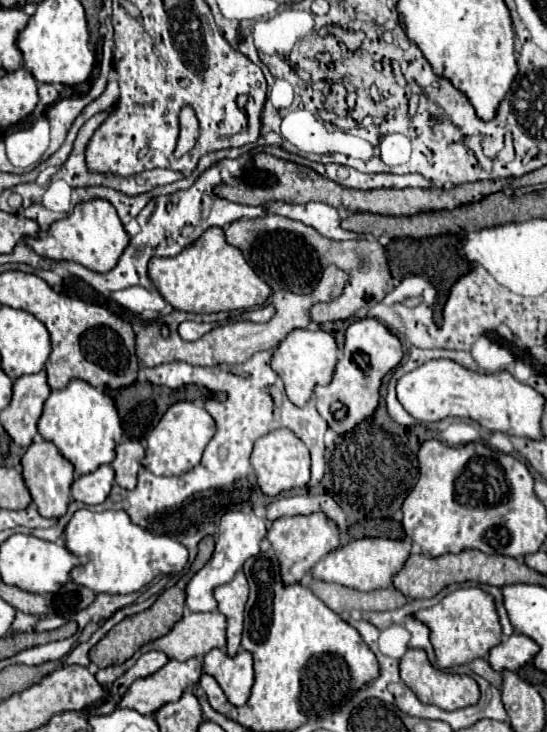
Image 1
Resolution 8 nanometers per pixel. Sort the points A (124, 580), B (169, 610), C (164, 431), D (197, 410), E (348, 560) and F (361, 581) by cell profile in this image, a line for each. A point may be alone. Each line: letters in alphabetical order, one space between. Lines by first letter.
A
B
C D
E F

